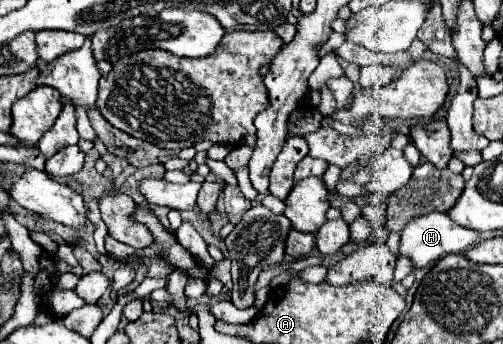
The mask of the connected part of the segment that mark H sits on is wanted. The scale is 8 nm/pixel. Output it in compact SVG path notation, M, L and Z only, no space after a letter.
M428 213L424 217L410 221L410 225L404 227L402 239L400 239L400 255L408 255L414 261L414 267L424 267L430 261L442 259L450 253L462 253L462 251L470 249L478 239L480 239L480 231L460 227L456 221L452 221L450 215Z

